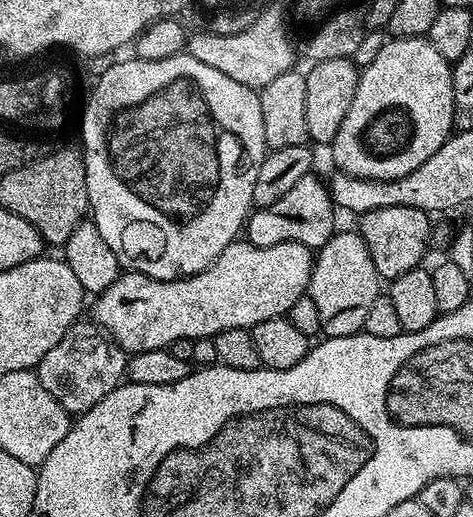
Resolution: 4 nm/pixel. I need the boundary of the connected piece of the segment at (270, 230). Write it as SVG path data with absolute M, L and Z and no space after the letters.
M312 173L301 177L281 201L273 201L273 205L252 210L245 224L246 242L264 247L265 245L281 245L282 243L300 243L312 249L324 247L337 230L335 215L337 208L331 200L328 184L323 183Z

